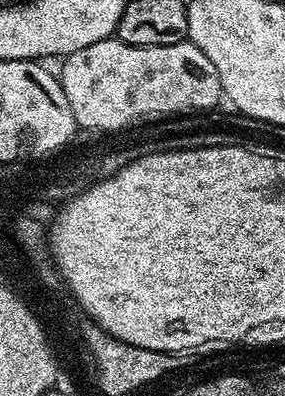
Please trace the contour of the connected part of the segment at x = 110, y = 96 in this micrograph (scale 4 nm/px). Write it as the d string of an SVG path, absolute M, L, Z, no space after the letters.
M117 37L102 39L85 49L64 58L61 82L69 100L78 128L95 131L123 131L138 123L151 123L154 119L167 119L170 115L183 115L186 111L207 111L224 98L223 85L218 71L209 57L190 41L142 47L122 43Z

